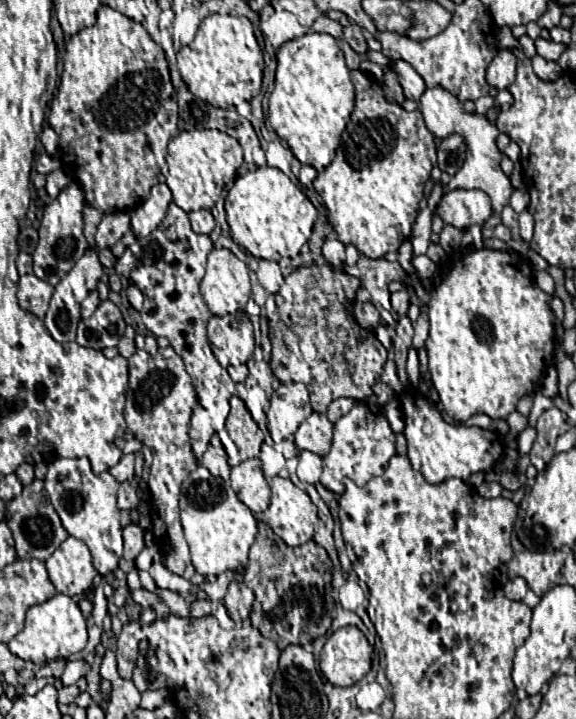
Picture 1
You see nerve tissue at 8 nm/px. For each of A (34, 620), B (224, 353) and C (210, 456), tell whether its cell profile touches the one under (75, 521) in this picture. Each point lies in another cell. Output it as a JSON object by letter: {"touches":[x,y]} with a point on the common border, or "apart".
{"A":"apart","B":"apart","C":"apart"}

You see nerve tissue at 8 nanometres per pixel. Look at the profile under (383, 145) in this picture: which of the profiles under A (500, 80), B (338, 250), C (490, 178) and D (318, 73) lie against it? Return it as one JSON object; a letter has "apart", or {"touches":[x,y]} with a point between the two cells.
{"A":"apart","B":{"touches":[340,241]},"C":{"touches":[425,122]},"D":{"touches":[354,95]}}

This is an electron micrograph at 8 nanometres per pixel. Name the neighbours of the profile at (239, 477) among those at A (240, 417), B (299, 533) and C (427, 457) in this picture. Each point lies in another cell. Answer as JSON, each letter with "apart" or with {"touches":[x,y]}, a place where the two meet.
{"A":{"touches":[245,460]},"B":{"touches":[270,499]},"C":"apart"}

